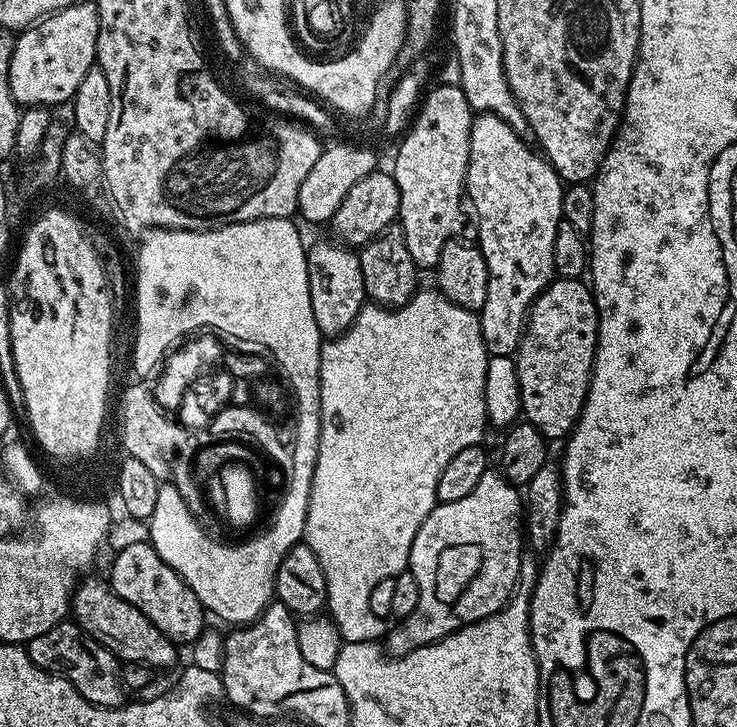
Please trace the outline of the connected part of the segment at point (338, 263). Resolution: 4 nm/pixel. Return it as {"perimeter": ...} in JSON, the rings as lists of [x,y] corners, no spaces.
{"perimeter":[[[324,240],[307,249],[307,281],[310,282],[310,306],[321,335],[326,338],[340,336],[353,322],[364,307],[365,278],[359,255],[347,245],[337,241]]]}

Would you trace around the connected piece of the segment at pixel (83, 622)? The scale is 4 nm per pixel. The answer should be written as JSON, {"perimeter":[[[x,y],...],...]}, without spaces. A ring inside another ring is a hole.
{"perimeter":[[[87,579],[77,583],[70,605],[71,615],[80,629],[106,646],[106,650],[110,650],[121,662],[147,664],[153,670],[170,667],[176,660],[177,645],[162,634],[162,630],[158,630],[158,626],[154,626],[150,618],[138,610],[138,606],[130,606],[130,602],[118,598],[118,594],[105,581],[103,584],[100,580]]]}

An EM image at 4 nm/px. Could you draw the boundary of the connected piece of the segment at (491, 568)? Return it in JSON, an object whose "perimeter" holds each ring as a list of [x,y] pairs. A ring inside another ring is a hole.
{"perimeter":[[[496,470],[482,474],[482,482],[478,482],[478,486],[474,486],[466,498],[458,498],[458,502],[437,503],[432,513],[422,522],[408,556],[410,570],[420,591],[418,606],[414,614],[392,626],[396,628],[387,629],[382,644],[389,657],[405,656],[435,640],[441,640],[465,624],[473,624],[492,616],[508,603],[520,578],[520,555],[526,550],[526,536],[522,531],[525,516],[521,489]]]}

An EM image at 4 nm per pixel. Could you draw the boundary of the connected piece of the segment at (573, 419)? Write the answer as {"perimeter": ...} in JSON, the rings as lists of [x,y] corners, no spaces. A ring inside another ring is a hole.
{"perimeter":[[[580,278],[553,279],[528,310],[528,323],[514,357],[522,394],[522,416],[549,441],[563,441],[571,436],[584,409],[599,325],[596,297]]]}

